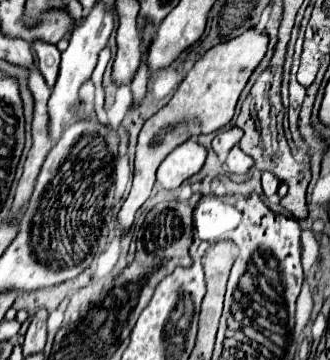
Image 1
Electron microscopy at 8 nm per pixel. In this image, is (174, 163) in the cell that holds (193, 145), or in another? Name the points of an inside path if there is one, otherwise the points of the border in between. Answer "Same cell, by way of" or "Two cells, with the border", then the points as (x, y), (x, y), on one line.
Same cell, by way of (185, 155)

